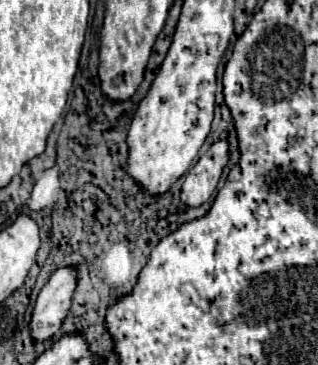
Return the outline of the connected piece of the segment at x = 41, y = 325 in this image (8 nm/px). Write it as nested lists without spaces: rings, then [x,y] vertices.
[[[62,267],[54,271],[50,281],[42,287],[32,311],[30,335],[34,343],[46,343],[60,329],[62,319],[70,309],[72,291],[74,291],[74,269]]]

